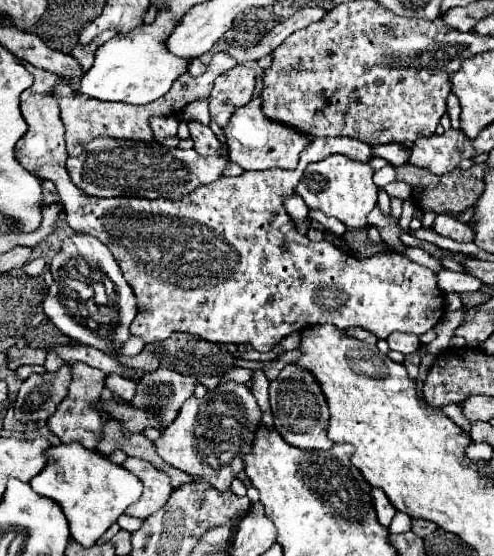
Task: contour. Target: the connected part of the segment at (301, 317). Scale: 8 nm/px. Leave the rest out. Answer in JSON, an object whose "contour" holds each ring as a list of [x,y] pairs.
{"contour":[[[27,64],[27,70],[33,74],[35,82],[31,88],[27,88],[23,94],[21,94],[21,112],[23,112],[23,118],[29,126],[27,134],[17,142],[17,160],[25,166],[25,170],[33,172],[37,178],[41,180],[51,180],[55,186],[57,186],[57,194],[61,196],[61,202],[65,206],[65,212],[67,212],[67,224],[75,230],[75,232],[81,232],[81,234],[89,234],[89,236],[95,236],[99,238],[115,256],[117,264],[121,266],[121,272],[125,276],[125,280],[131,284],[131,288],[135,290],[135,296],[137,296],[137,316],[135,320],[131,322],[131,334],[135,336],[141,336],[145,342],[157,342],[157,340],[165,340],[171,332],[191,332],[191,334],[197,334],[201,336],[203,340],[209,340],[209,342],[229,342],[229,344],[251,344],[257,352],[269,352],[281,338],[293,334],[293,332],[301,332],[313,324],[333,324],[337,326],[339,330],[347,330],[351,326],[361,326],[369,332],[373,332],[377,338],[387,338],[391,332],[409,332],[409,334],[423,334],[427,332],[429,328],[433,328],[439,318],[443,316],[443,290],[439,290],[437,286],[437,274],[433,270],[427,270],[415,262],[411,262],[409,258],[401,256],[399,252],[385,252],[385,254],[379,254],[379,256],[369,256],[369,258],[357,258],[357,256],[349,256],[345,254],[343,250],[335,248],[331,242],[327,240],[321,240],[321,242],[311,242],[307,236],[301,236],[295,228],[295,224],[291,222],[291,218],[287,216],[285,212],[285,206],[283,206],[283,200],[289,198],[293,192],[295,192],[295,186],[299,184],[307,164],[311,162],[317,162],[321,160],[323,156],[331,156],[331,154],[345,154],[347,158],[353,158],[353,160],[359,160],[359,162],[367,162],[373,152],[369,150],[369,146],[365,146],[363,142],[359,140],[353,140],[353,138],[321,138],[321,140],[315,140],[307,146],[307,150],[301,152],[301,160],[299,160],[299,166],[295,170],[281,170],[281,168],[269,168],[269,170],[257,170],[257,172],[243,172],[241,176],[237,178],[231,178],[231,176],[223,176],[219,180],[215,180],[213,184],[207,184],[207,186],[201,186],[197,190],[193,190],[191,194],[187,194],[185,198],[181,200],[165,200],[165,198],[159,198],[159,200],[147,200],[147,198],[89,198],[85,194],[79,192],[79,188],[75,188],[75,184],[71,182],[67,170],[65,170],[65,160],[67,160],[67,152],[65,152],[65,140],[63,140],[63,122],[59,118],[59,106],[57,106],[57,100],[53,98],[53,88],[63,82],[63,76],[57,76],[53,72],[45,72],[33,64]]]}

